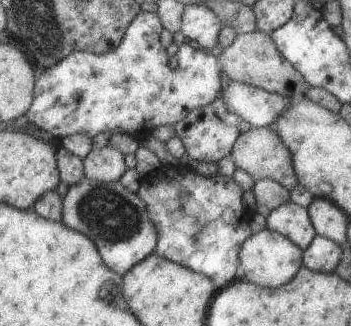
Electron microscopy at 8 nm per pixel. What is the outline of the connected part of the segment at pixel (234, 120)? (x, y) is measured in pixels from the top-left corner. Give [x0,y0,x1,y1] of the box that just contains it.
[172,97,242,163]

